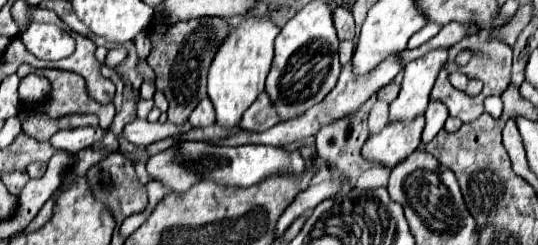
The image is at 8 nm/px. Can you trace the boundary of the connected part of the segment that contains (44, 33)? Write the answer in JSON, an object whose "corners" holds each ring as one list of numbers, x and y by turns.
{"corners":[[33,24,22,35,24,47,45,61,68,57,75,50,75,40,61,28,50,24]]}

